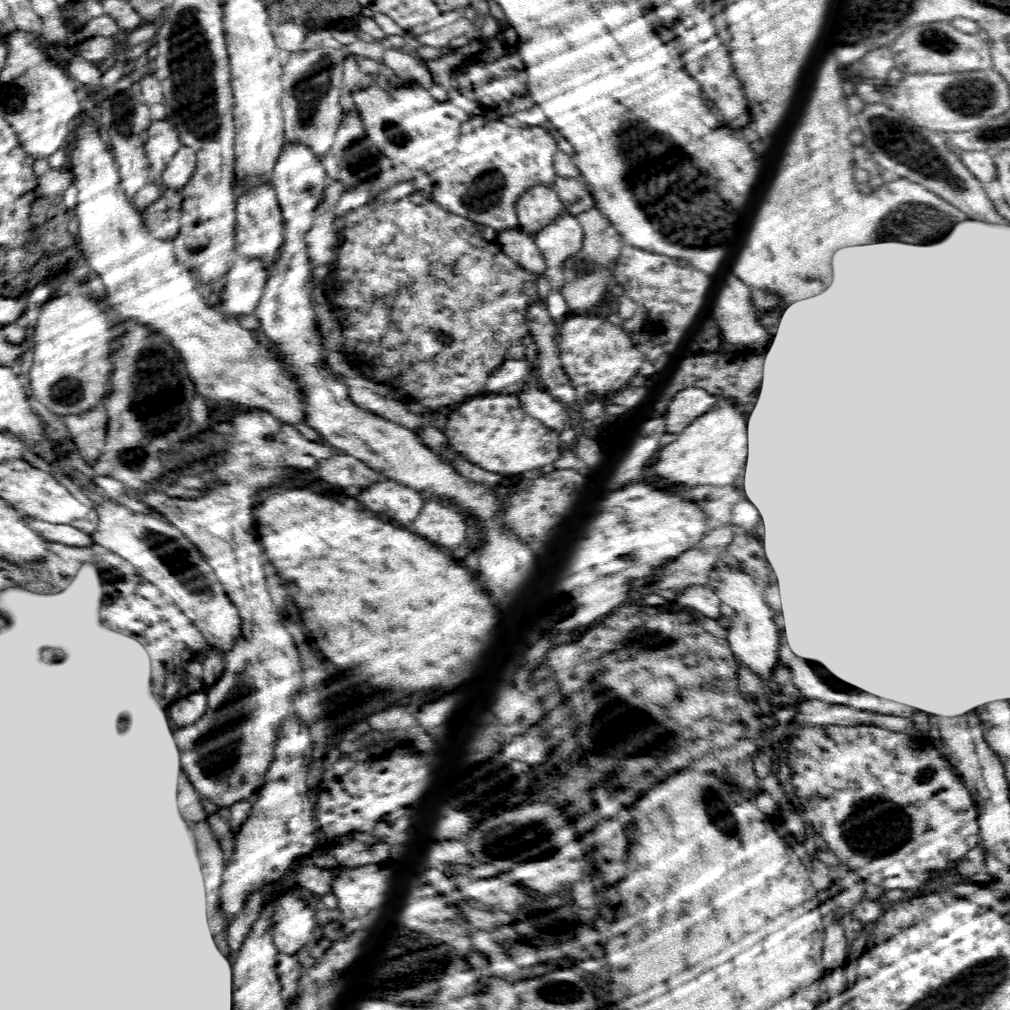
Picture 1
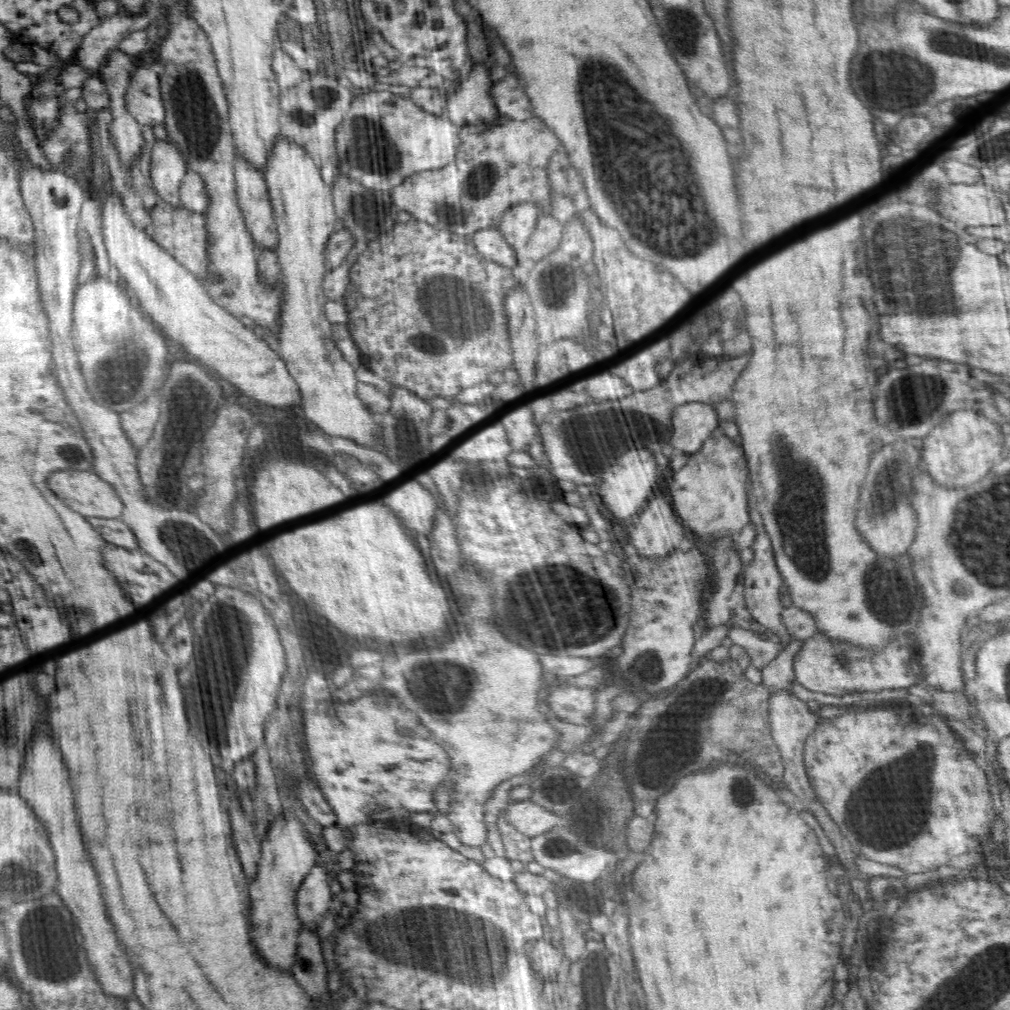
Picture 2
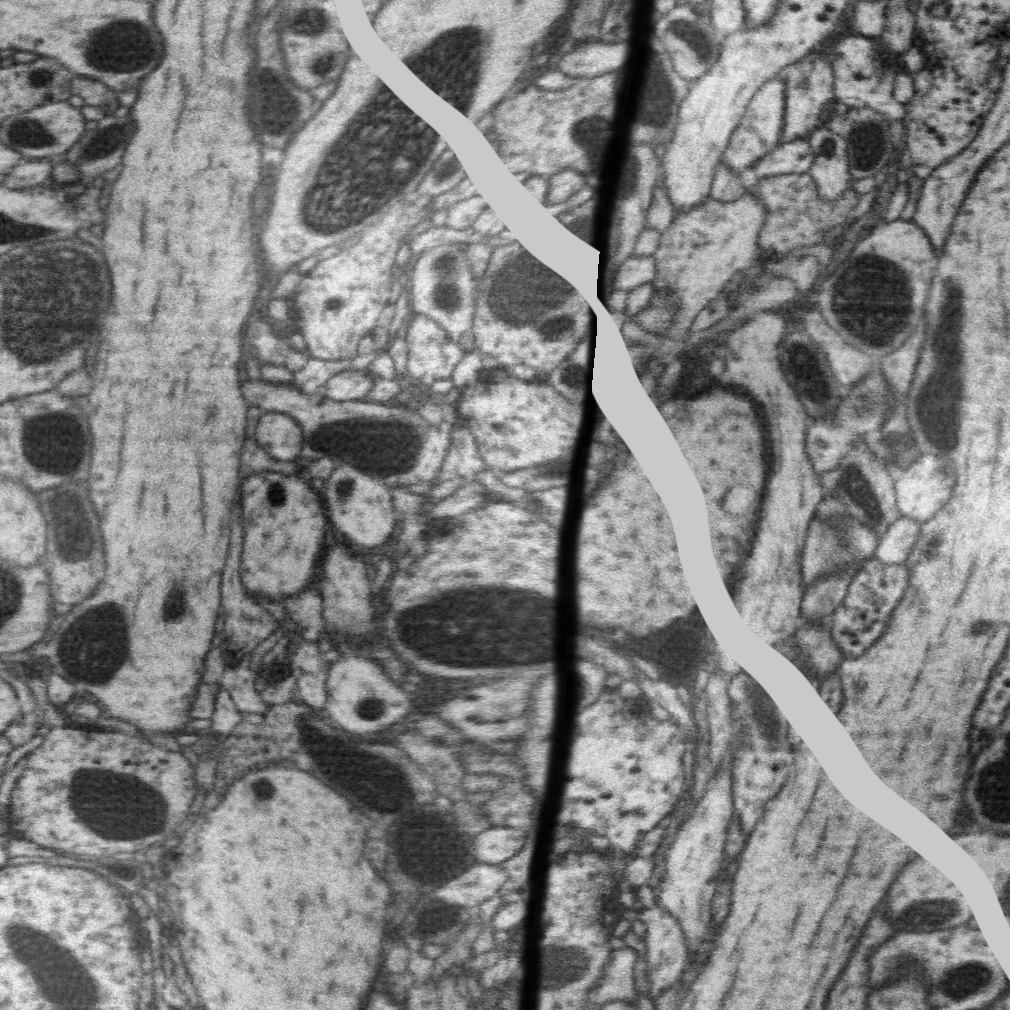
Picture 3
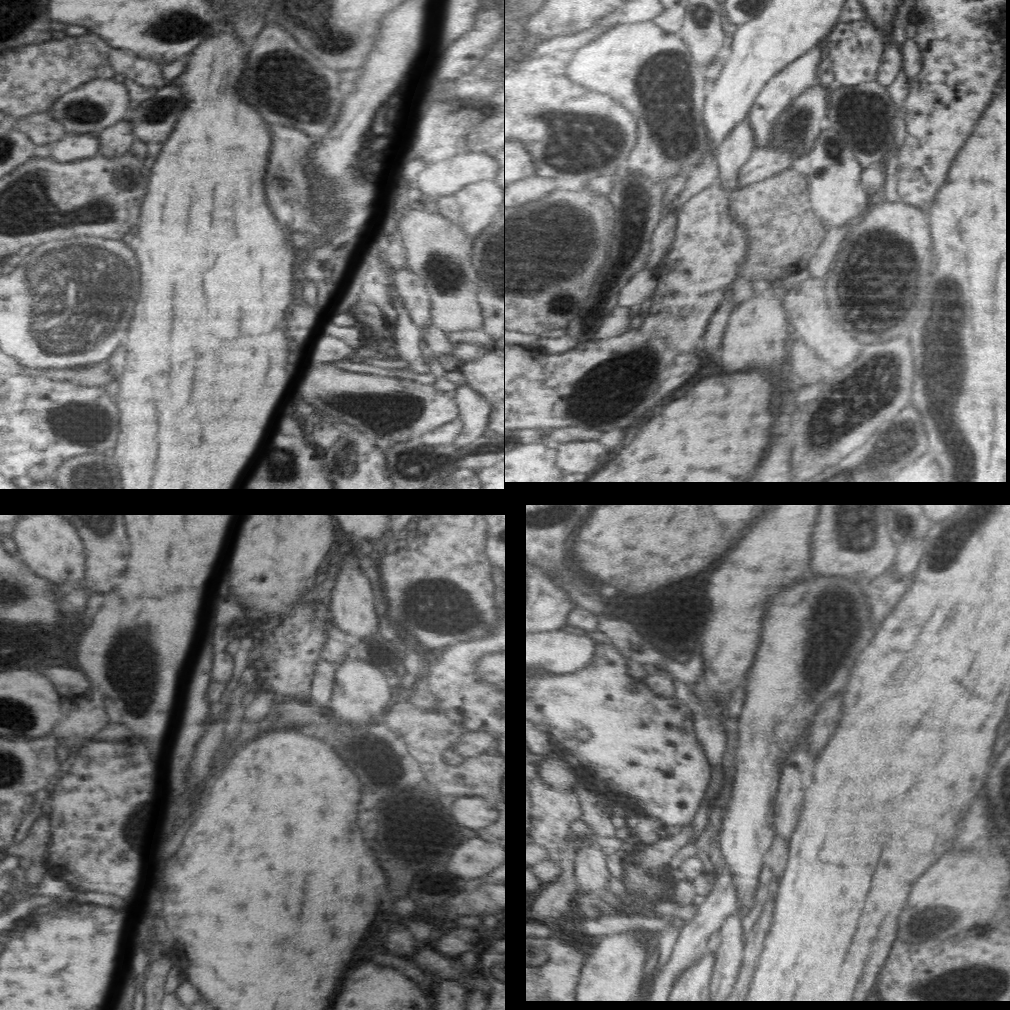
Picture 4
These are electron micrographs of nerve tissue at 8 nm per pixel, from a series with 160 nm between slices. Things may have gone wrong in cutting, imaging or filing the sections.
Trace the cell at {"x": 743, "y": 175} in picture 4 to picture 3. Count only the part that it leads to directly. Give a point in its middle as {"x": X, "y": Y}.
{"x": 794, "y": 158}

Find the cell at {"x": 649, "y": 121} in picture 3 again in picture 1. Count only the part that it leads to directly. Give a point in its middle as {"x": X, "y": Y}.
{"x": 409, "y": 124}

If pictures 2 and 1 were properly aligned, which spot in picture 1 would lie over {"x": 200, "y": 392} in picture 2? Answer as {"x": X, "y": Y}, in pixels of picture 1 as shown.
{"x": 166, "y": 390}

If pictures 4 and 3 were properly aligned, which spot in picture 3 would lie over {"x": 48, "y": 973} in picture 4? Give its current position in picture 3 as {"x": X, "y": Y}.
{"x": 0, "y": 923}

